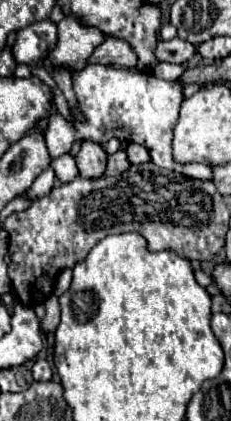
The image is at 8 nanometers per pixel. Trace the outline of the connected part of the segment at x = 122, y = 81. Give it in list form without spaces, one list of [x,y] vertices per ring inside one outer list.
[[[88,65],[84,71],[74,73],[74,93],[78,99],[78,109],[82,113],[82,121],[78,121],[72,113],[70,119],[54,113],[48,119],[46,127],[46,145],[52,159],[58,159],[70,153],[76,141],[94,141],[106,145],[112,137],[124,143],[138,143],[150,151],[152,163],[178,171],[192,179],[212,179],[212,169],[202,163],[176,163],[172,157],[172,131],[178,123],[178,109],[184,101],[184,85],[180,79],[166,81],[158,79],[154,73],[146,69],[120,69],[112,65]]]

